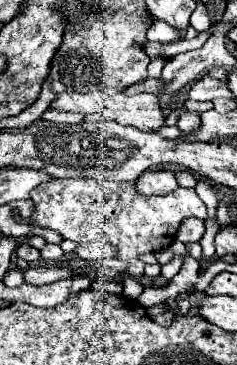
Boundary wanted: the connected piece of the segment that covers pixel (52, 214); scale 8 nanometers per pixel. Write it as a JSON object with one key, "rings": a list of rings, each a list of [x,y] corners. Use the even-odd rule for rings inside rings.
{"rings":[[[53,179],[51,183],[43,183],[33,189],[31,201],[35,203],[35,213],[33,213],[33,219],[29,221],[33,227],[53,229],[59,235],[76,242],[77,245],[92,243],[94,239],[99,239],[99,237],[109,239],[119,249],[119,259],[129,263],[127,273],[133,277],[143,275],[145,265],[139,261],[139,255],[141,253],[157,253],[157,251],[169,247],[169,243],[173,243],[177,237],[177,229],[179,229],[181,221],[185,221],[189,217],[207,219],[205,203],[197,197],[195,189],[183,189],[183,187],[175,189],[169,195],[145,197],[145,195],[137,193],[135,183],[115,183],[115,181],[97,181],[97,179]]]}

